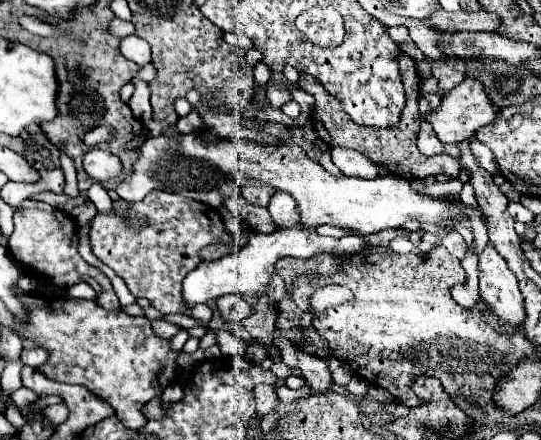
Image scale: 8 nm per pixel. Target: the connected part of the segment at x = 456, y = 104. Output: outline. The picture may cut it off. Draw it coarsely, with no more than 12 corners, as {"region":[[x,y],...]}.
{"region":[[465,78],[429,122],[443,144],[469,140],[493,122],[481,82]]}

